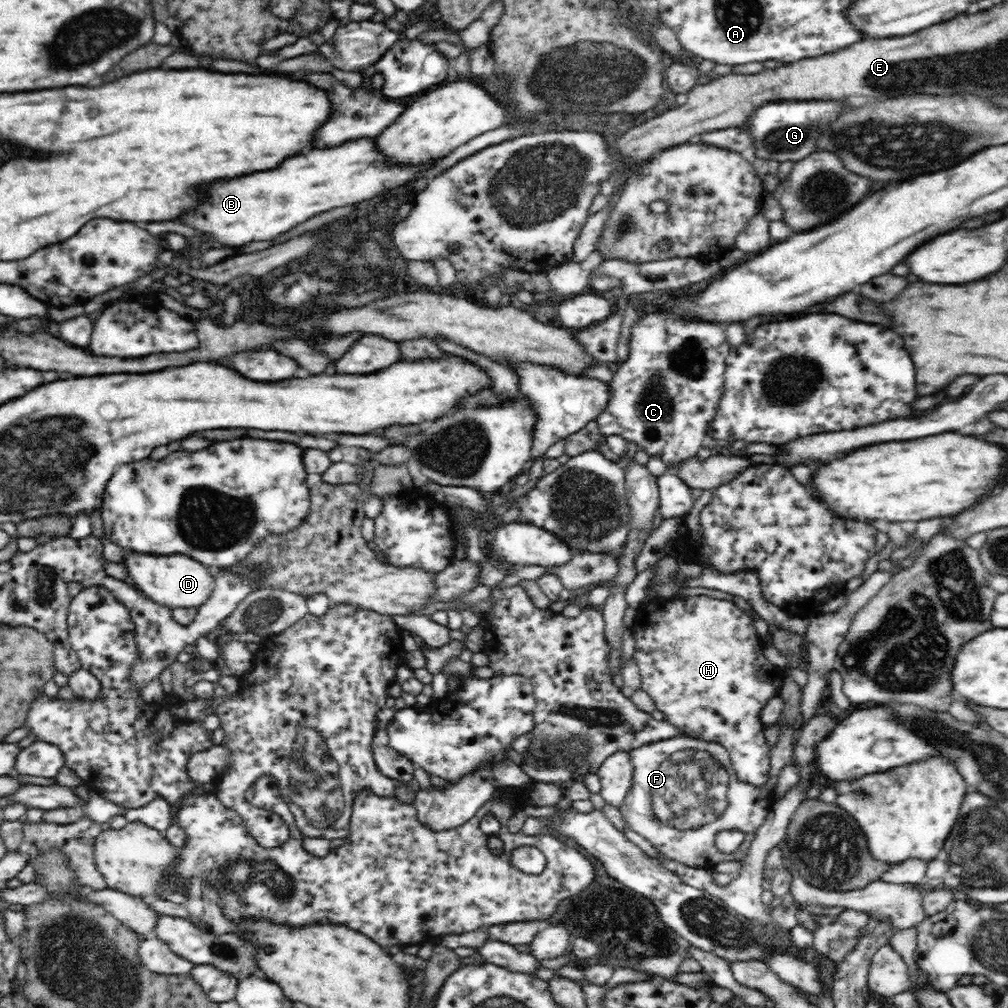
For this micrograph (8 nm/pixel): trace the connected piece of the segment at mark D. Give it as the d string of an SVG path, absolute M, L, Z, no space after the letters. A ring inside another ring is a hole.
M128 554L126 568L132 580L140 586L148 598L171 608L193 608L198 610L211 597L215 571L184 555Z

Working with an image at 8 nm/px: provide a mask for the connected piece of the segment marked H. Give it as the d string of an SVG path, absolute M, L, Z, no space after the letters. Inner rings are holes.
M706 595L690 596L686 598L656 598L652 601L643 601L637 608L637 616L633 622L633 635L635 639L635 653L633 656L636 658L635 662L639 668L639 674L642 681L642 689L652 697L654 700L655 708L663 713L664 719L676 728L682 729L682 732L698 736L698 739L713 742L722 745L729 754L731 764L734 765L736 774L740 780L750 782L754 786L760 786L768 780L769 772L771 769L770 756L771 748L766 743L764 737L764 730L766 724L761 721L761 712L764 705L772 698L778 697L782 683L786 678L786 671L764 657L763 641L759 637L757 630L753 624L752 617L746 615L744 610L736 607L734 603L726 600L710 598Z

